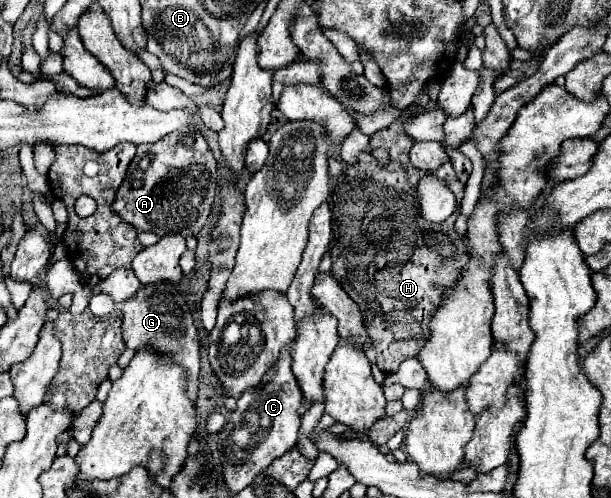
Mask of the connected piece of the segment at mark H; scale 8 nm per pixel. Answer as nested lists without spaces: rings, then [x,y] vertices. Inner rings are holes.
[[[402,114],[388,128],[372,134],[368,152],[360,156],[360,162],[356,166],[348,166],[346,172],[338,176],[336,188],[332,192],[332,274],[336,280],[340,280],[340,286],[346,290],[346,294],[360,306],[368,338],[372,340],[378,354],[376,364],[384,374],[394,374],[404,360],[418,356],[420,348],[428,342],[430,320],[434,312],[440,308],[444,292],[460,280],[464,266],[470,260],[466,238],[454,230],[458,212],[454,212],[448,220],[440,224],[428,222],[420,214],[418,182],[424,176],[424,172],[410,164],[408,152],[414,146],[414,142],[402,130],[402,120],[410,116],[412,114]],[[380,146],[386,148],[390,154],[386,166],[380,166],[370,152]]]

